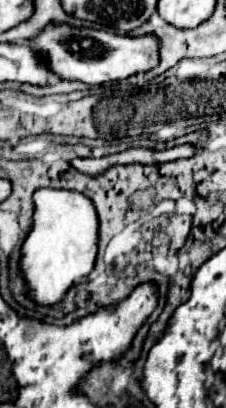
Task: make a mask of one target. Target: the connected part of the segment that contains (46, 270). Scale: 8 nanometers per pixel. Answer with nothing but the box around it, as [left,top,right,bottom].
[20,189,98,305]

